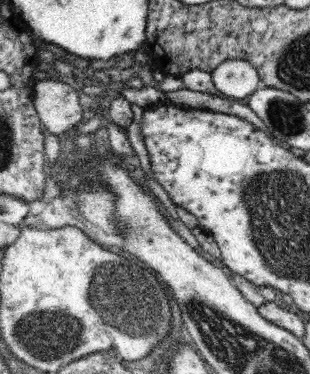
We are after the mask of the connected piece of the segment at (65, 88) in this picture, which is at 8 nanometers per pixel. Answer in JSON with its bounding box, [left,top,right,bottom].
[33,81,84,138]

